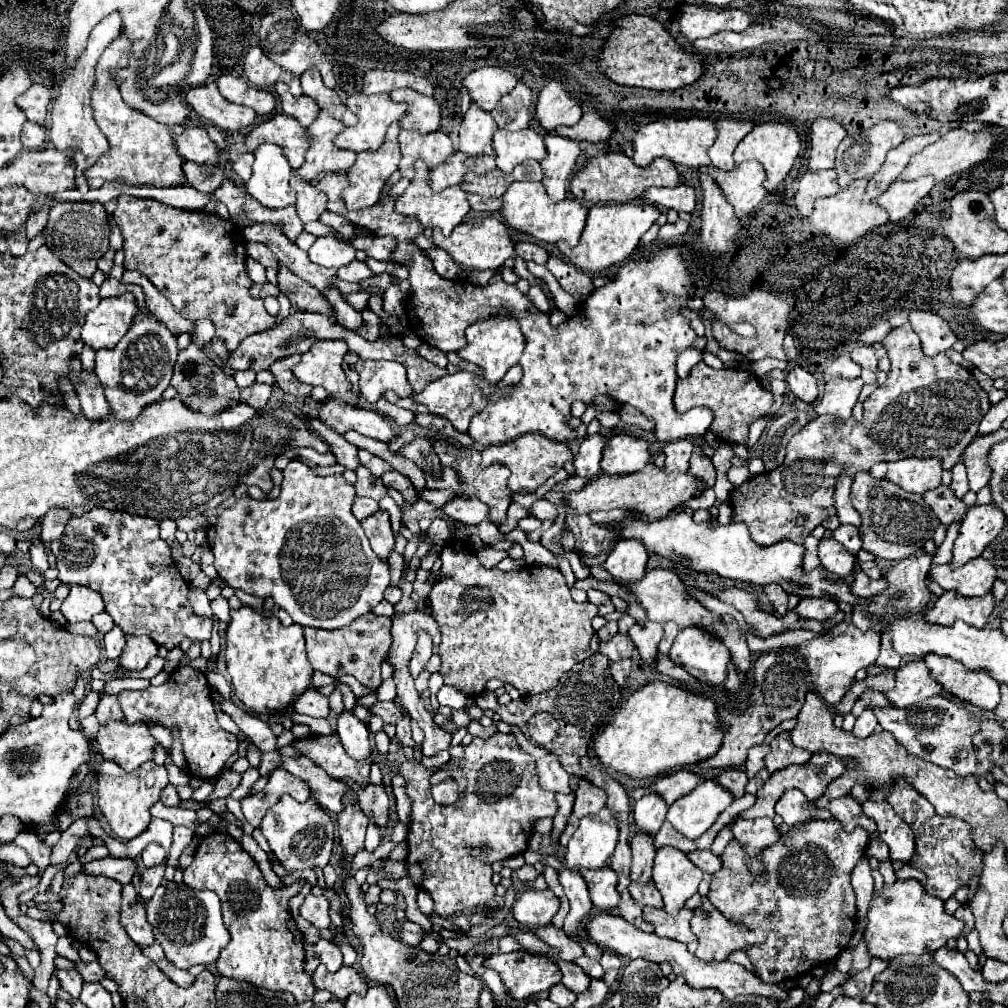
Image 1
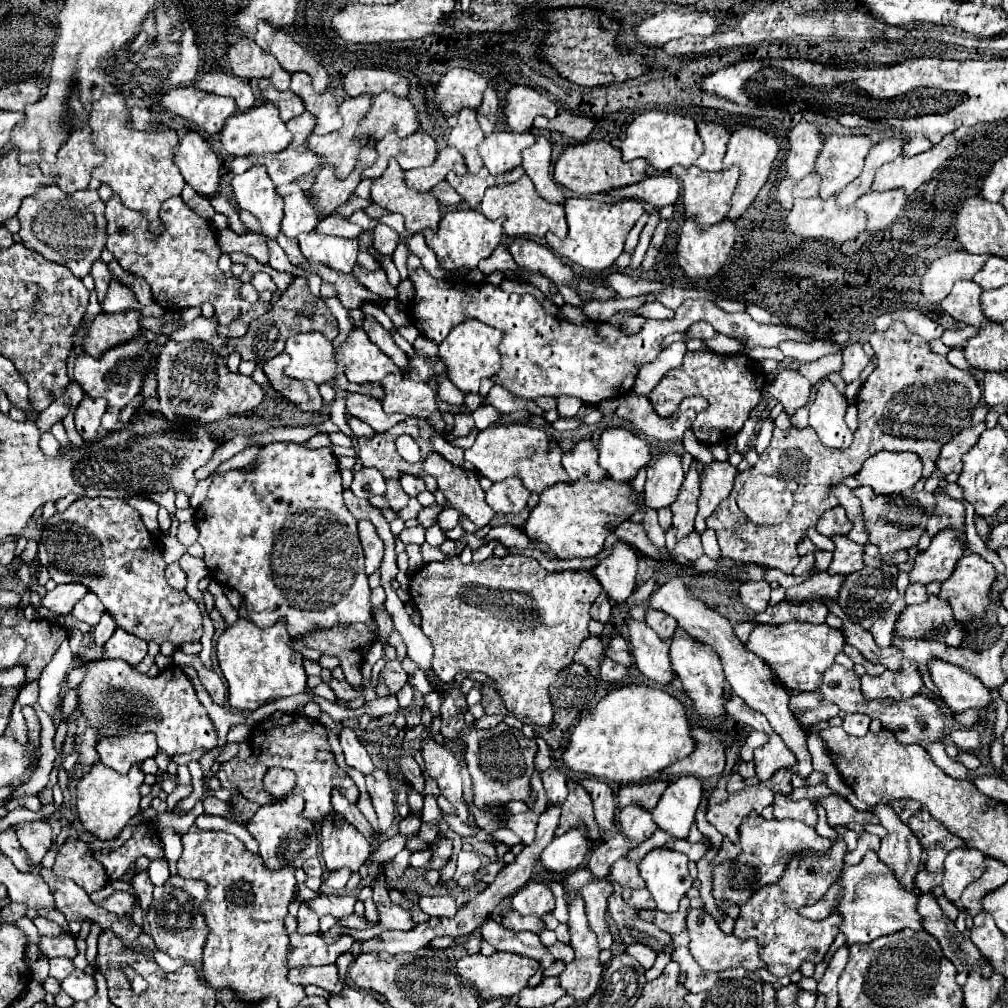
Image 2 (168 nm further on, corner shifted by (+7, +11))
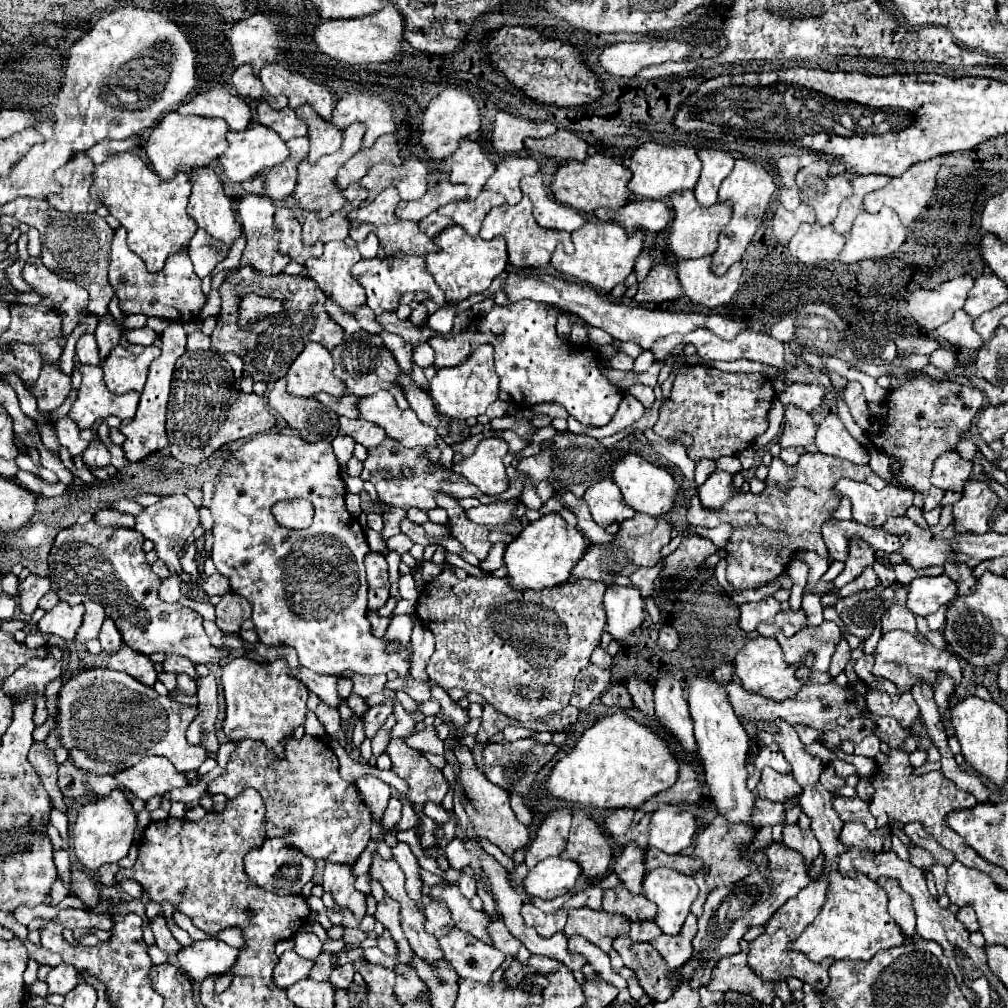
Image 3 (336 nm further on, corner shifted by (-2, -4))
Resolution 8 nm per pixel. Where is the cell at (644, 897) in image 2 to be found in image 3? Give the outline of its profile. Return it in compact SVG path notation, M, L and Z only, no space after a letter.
M654 921L630 923L630 939L636 939L636 941L652 941L660 933L662 931L660 931L660 927Z

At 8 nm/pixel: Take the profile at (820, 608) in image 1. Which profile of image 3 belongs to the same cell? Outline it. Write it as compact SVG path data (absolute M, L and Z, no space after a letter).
M824 621L818 627L804 627L804 631L798 631L792 637L784 637L782 633L776 633L776 639L784 651L784 659L788 659L788 663L798 663L806 651L816 653L816 661L812 669L806 667L800 669L800 679L804 679L804 683L832 681L832 677L828 675L828 667L840 637L842 637L840 627L832 621Z

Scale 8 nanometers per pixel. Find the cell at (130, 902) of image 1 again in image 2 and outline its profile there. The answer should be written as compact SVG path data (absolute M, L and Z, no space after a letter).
M113 892L109 898L105 898L99 906L117 914L117 916L125 916L127 912L133 910L133 896L127 892Z

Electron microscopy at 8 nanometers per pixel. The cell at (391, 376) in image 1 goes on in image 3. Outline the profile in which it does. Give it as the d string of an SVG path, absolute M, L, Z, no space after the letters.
M358 331L354 335L346 335L344 343L332 351L334 357L334 375L346 383L346 393L356 397L370 397L382 389L390 391L400 409L408 407L408 401L398 385L398 363L396 359L384 349L380 337L370 335L366 331Z

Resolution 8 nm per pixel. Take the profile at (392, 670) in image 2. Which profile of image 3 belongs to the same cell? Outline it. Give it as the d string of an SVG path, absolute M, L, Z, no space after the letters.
M386 697L386 703L374 705L364 713L364 733L368 739L376 735L376 731L386 723L386 719L394 713L394 699Z

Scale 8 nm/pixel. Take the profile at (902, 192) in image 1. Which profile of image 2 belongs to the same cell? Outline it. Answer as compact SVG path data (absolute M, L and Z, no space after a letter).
M887 190L887 192L867 192L855 202L855 208L867 214L867 230L879 232L897 220L905 204L907 196L903 190Z

